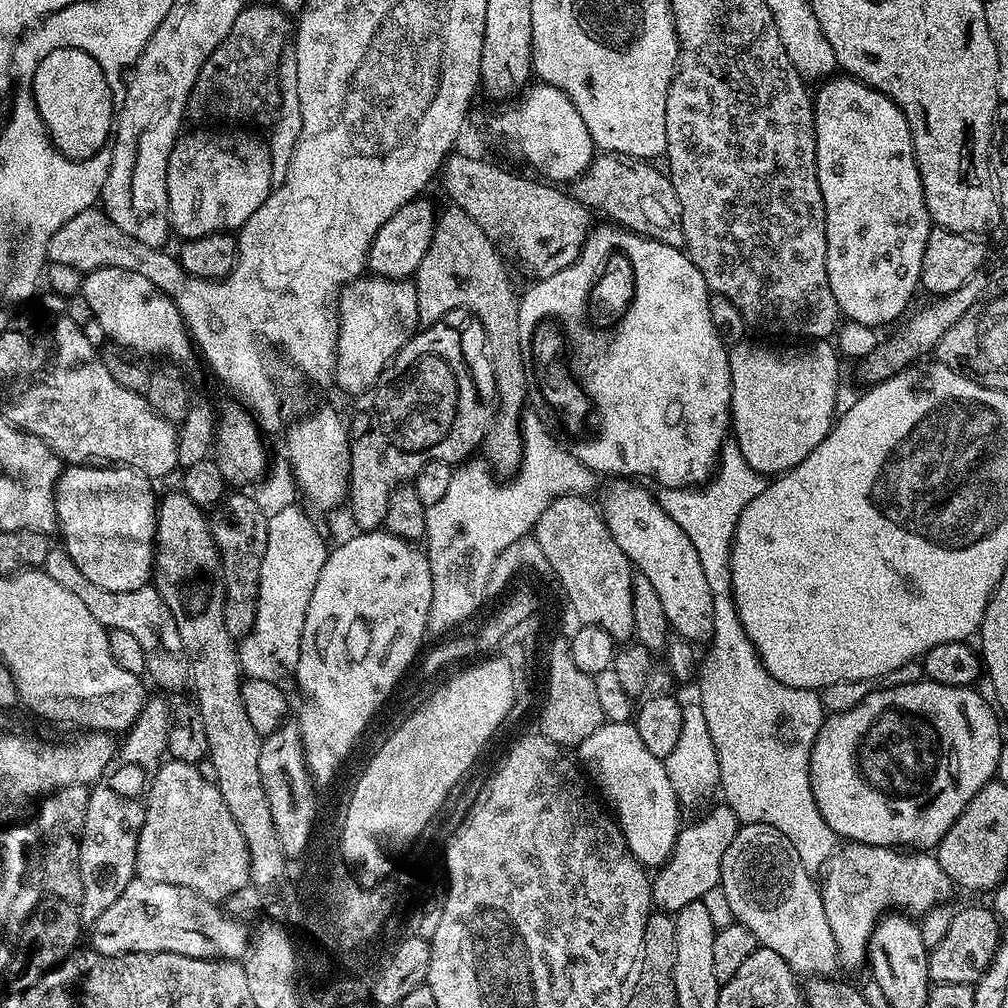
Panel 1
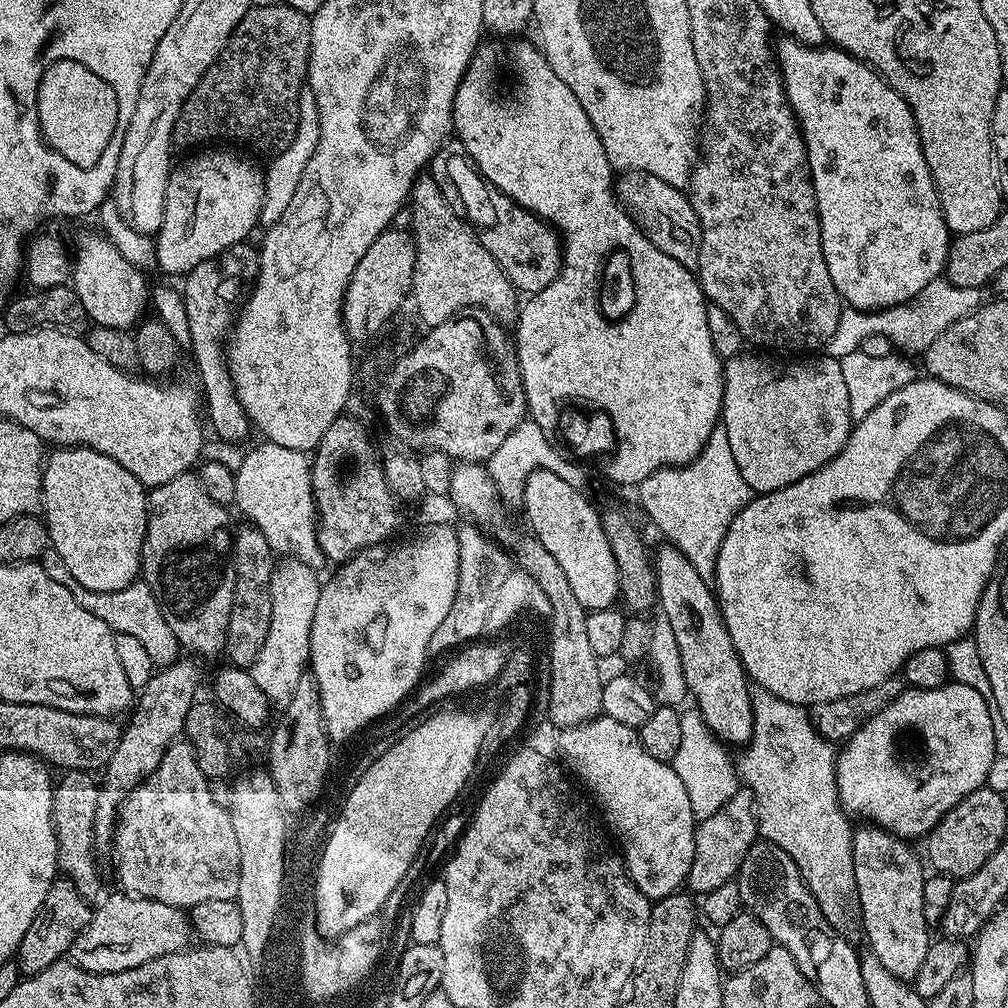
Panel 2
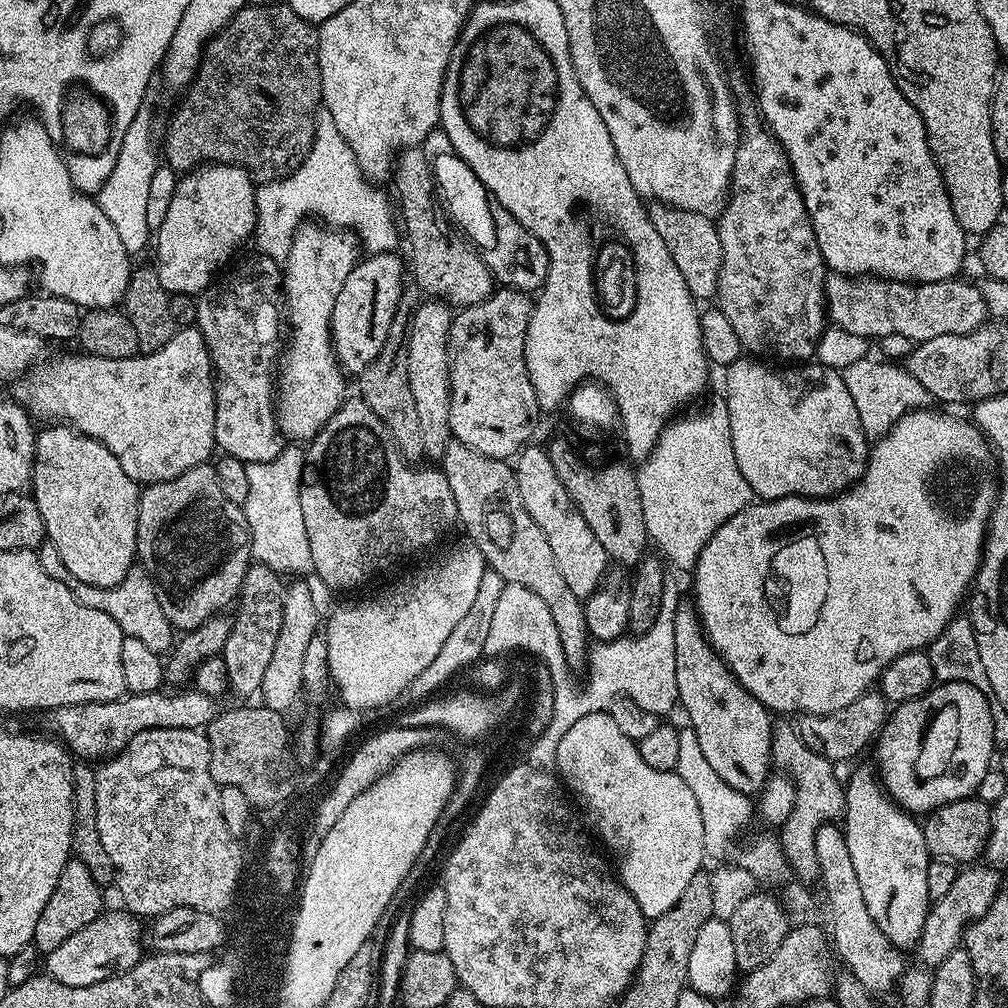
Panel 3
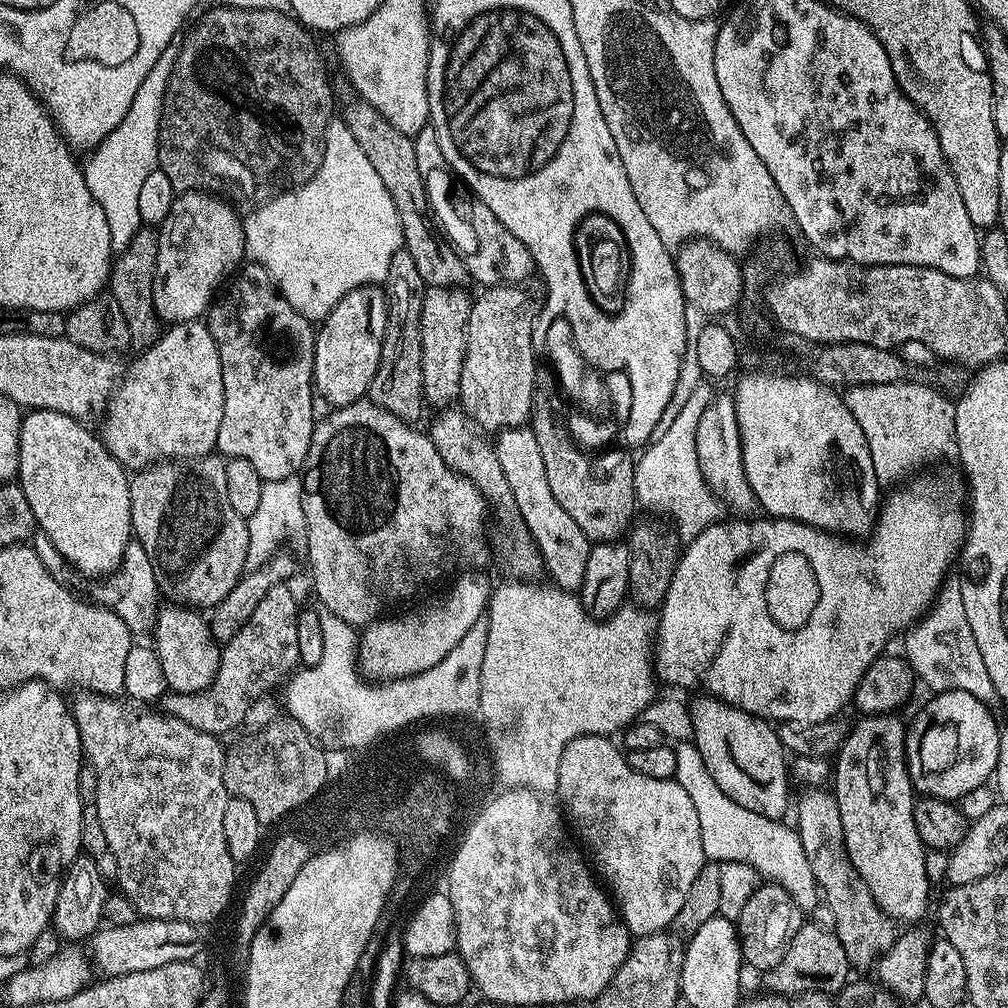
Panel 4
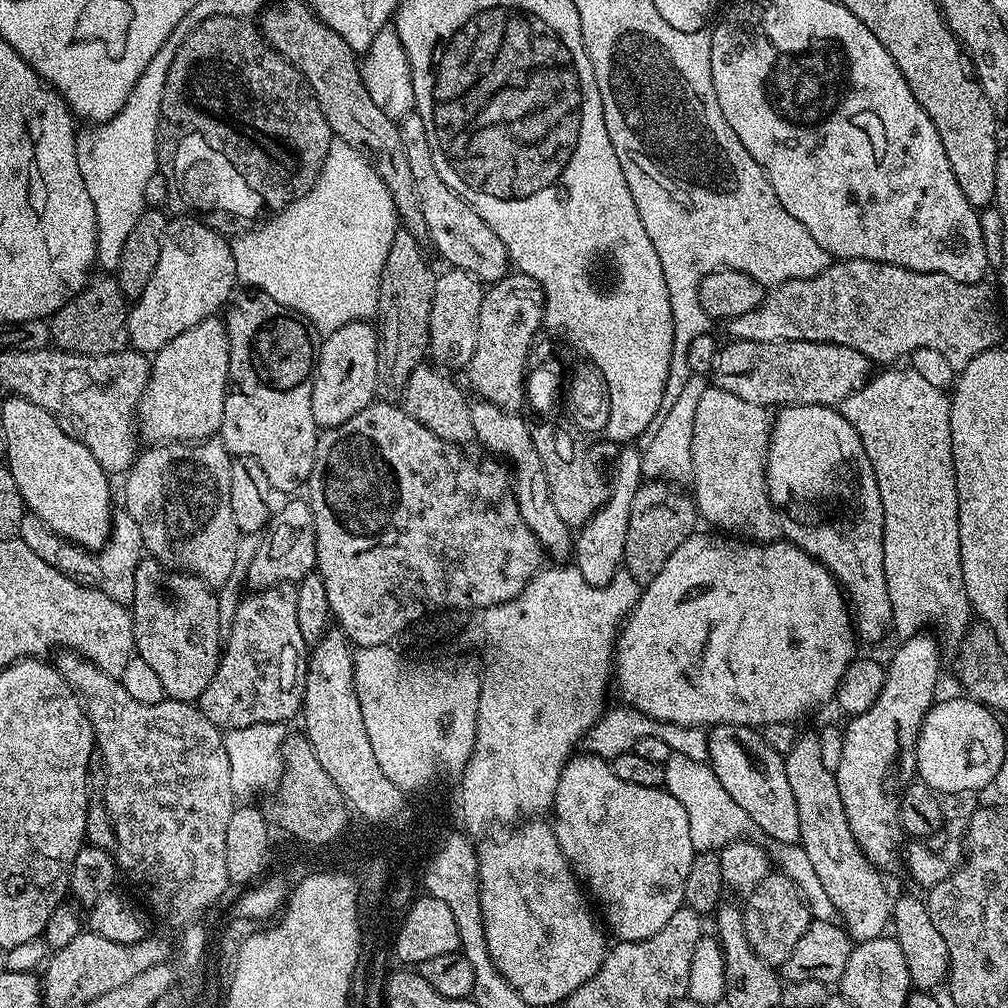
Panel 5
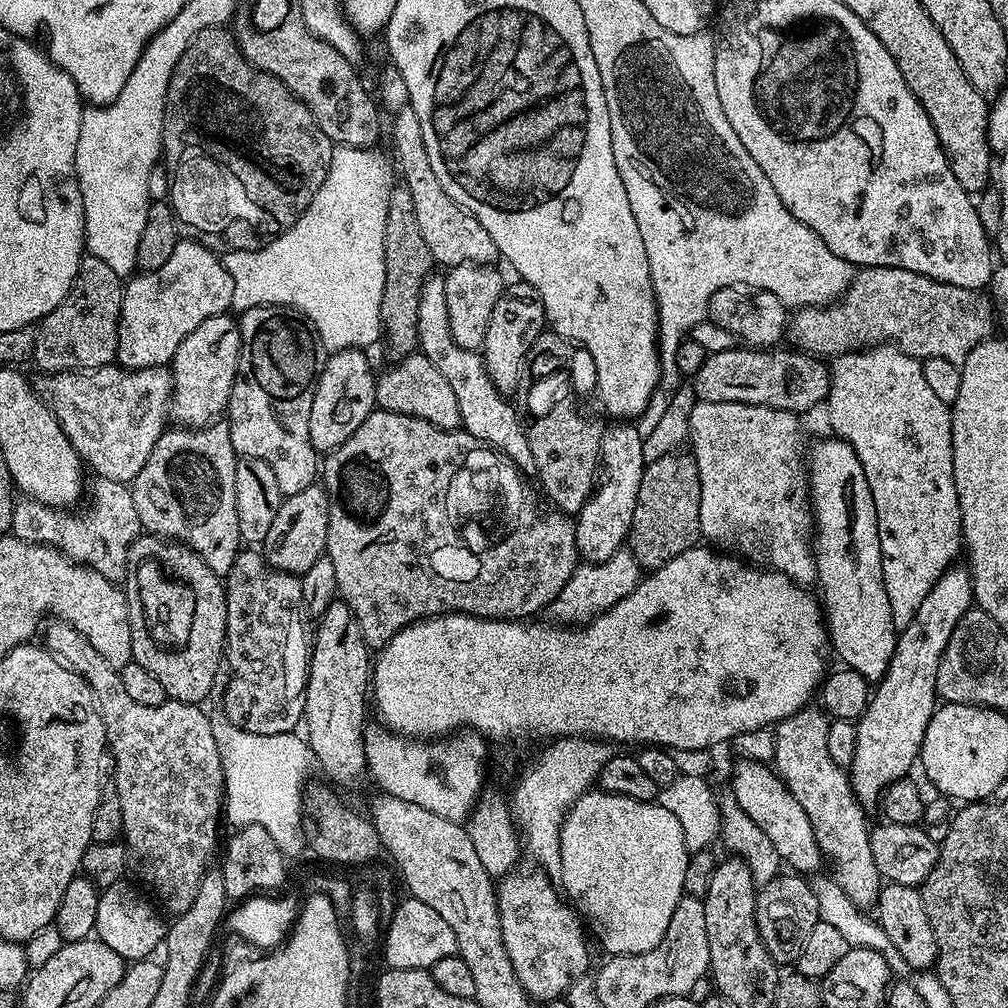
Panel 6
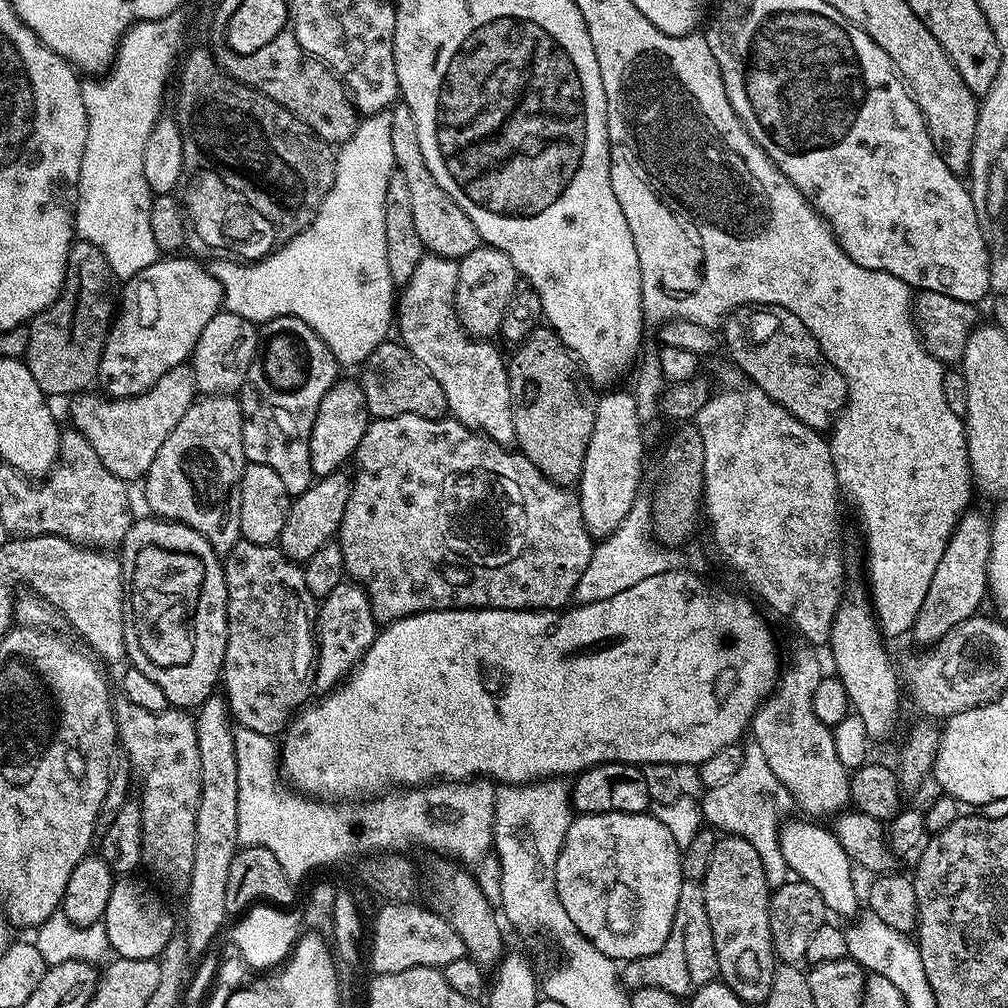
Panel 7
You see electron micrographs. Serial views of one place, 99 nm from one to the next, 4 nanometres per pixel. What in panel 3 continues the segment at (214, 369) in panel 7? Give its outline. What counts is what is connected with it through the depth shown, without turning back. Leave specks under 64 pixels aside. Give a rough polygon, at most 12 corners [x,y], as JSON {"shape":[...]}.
{"shape":[[195,326],[157,352],[28,368],[37,421],[106,446],[141,486],[213,459]]}

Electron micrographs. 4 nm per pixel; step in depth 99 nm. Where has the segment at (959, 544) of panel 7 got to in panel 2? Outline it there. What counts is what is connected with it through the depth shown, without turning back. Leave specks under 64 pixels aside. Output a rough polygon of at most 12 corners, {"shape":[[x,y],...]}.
{"shape":[[871,822],[852,834],[871,955],[915,981],[930,925],[925,865]]}

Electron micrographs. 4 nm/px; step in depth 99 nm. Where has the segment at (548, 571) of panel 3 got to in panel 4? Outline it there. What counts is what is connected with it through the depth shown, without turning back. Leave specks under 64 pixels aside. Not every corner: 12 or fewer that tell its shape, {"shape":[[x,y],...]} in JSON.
{"shape":[[459,407],[435,415],[442,462],[490,509],[490,552],[517,581],[544,558],[495,447]]}

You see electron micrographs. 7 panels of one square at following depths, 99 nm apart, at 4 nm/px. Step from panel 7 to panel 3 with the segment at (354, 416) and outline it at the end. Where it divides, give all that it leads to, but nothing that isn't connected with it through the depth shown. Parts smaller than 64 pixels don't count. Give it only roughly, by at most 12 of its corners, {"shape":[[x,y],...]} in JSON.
{"shape":[[374,252],[332,315],[345,373],[366,371],[406,296],[406,264]]}

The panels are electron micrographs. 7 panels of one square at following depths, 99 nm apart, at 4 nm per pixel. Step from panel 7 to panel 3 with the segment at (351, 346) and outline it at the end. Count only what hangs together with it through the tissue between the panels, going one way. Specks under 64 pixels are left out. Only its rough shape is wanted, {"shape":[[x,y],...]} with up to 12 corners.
{"shape":[[330,110],[295,172],[256,189],[254,244],[287,261],[315,218],[369,253],[397,247],[390,200],[365,180]]}

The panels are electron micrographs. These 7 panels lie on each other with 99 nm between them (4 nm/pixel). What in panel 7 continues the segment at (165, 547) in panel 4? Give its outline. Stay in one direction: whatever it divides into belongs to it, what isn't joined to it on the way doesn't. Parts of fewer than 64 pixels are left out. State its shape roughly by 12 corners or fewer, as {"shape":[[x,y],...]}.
{"shape":[[201,395],[142,478],[153,517],[226,554],[240,535],[244,415]]}

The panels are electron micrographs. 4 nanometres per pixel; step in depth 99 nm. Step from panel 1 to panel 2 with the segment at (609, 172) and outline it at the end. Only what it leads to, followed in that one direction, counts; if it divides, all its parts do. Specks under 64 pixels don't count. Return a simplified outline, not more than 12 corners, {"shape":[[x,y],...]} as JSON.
{"shape":[[628,170],[617,200],[662,254],[695,269],[700,223],[681,189]]}

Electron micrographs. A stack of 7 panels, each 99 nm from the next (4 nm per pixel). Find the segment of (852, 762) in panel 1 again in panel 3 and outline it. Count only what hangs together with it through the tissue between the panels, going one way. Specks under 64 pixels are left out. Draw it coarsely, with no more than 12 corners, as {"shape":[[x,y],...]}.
{"shape":[[937,683],[874,741],[884,791],[927,814],[994,764],[993,705]]}

